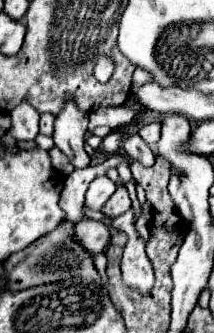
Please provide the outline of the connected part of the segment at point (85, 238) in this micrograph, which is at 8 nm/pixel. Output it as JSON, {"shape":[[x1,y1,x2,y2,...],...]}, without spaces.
{"shape":[[86,220,74,226,74,238,76,242,80,242,80,246,84,246,84,250,88,250,90,254,98,254,110,240,110,228,102,222]]}

